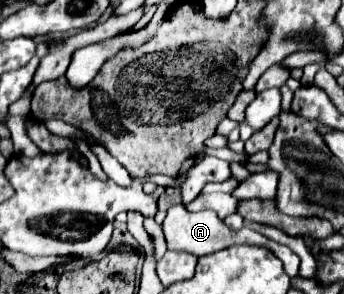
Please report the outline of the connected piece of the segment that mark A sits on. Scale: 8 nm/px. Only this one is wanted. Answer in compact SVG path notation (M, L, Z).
M176 204L168 210L168 216L164 220L164 236L166 236L166 246L168 250L184 250L184 252L190 252L190 254L196 254L196 256L204 256L204 254L212 254L216 250L222 250L222 248L228 248L232 244L258 244L258 246L268 246L284 264L284 270L288 272L288 276L296 276L298 274L298 264L300 264L300 258L288 248L288 246L282 246L258 232L254 232L252 228L244 226L242 230L234 232L230 230L218 216L216 212L212 210L200 210L200 212L188 212L186 204Z

